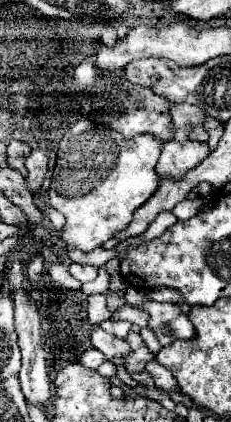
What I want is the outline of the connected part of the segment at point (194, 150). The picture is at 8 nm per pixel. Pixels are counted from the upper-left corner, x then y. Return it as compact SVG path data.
M166 142L156 170L160 178L168 178L168 176L182 178L182 174L198 166L208 154L210 154L210 148L206 142L184 142L184 144Z

